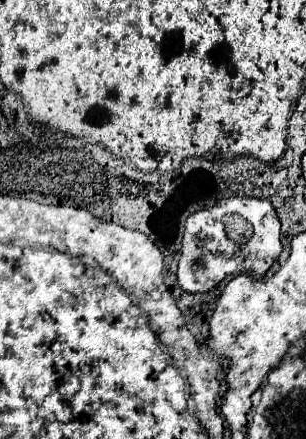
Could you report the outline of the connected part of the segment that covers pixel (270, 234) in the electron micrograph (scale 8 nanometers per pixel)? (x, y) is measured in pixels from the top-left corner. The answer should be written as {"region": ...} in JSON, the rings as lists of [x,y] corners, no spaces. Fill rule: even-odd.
{"region":[[[227,197],[217,205],[197,211],[187,219],[177,283],[187,293],[207,293],[225,277],[235,273],[265,275],[281,253],[279,219],[267,199]],[[227,221],[227,235],[225,235]]]}

